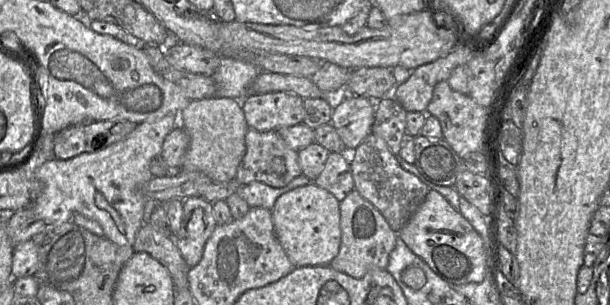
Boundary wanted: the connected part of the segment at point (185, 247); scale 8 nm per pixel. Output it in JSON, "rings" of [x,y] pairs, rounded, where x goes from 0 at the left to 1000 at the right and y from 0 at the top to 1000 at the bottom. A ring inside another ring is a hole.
{"rings":[[[331,646],[302,652],[297,744],[284,784],[311,879],[328,859],[336,800],[356,738],[349,666]]]}

